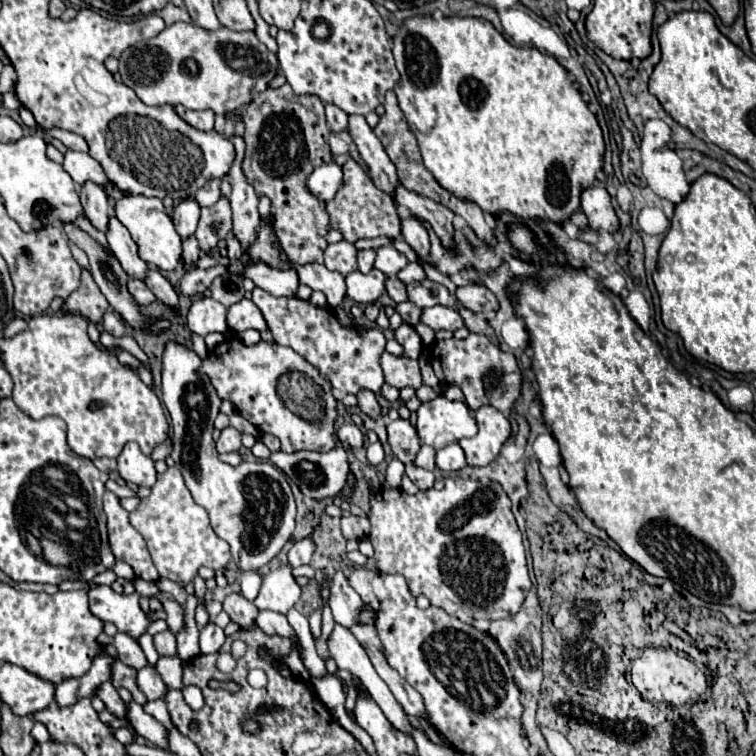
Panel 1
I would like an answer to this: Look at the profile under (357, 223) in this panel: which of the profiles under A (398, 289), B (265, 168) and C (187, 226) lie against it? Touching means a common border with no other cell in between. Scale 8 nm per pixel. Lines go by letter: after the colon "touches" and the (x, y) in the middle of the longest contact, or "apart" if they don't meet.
A: apart
B: touches (329, 215)
C: apart

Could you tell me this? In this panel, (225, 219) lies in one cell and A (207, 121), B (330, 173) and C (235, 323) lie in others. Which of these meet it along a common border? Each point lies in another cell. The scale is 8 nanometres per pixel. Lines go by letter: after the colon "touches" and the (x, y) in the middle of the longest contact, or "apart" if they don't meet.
A: apart
B: apart
C: apart

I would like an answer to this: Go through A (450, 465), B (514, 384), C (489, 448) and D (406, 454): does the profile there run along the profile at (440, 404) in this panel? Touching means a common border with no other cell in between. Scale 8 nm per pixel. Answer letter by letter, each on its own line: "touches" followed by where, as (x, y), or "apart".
A: touches (447, 445)
B: touches (468, 406)
C: touches (477, 429)
D: touches (417, 435)

